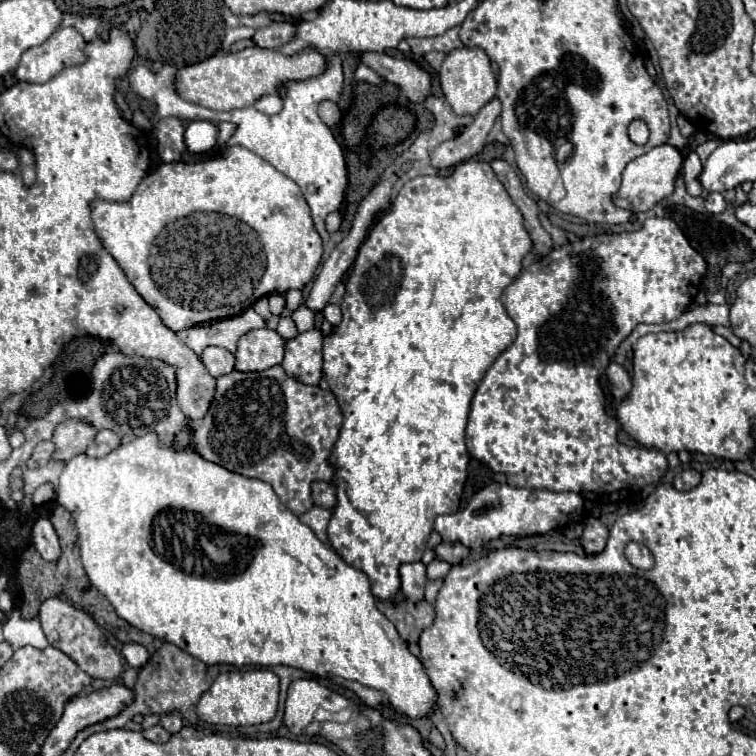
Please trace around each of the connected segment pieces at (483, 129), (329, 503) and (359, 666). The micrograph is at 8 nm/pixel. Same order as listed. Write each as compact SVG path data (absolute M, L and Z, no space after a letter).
M493 97L487 105L483 105L483 109L479 109L471 125L467 125L453 141L445 141L433 151L431 157L433 167L447 169L475 157L483 149L485 139L499 113L501 113L501 101L499 97Z
M315 481L313 483L313 501L315 501L315 505L319 505L323 509L333 511L337 505L335 487L331 483L325 483L325 481Z
M147 433L143 437L137 437L129 443L119 445L115 451L99 459L91 459L87 455L73 457L61 473L59 489L57 489L57 503L63 505L67 511L71 511L77 523L81 559L83 559L83 567L87 571L89 581L111 601L117 615L125 619L129 625L181 647L183 651L191 653L193 657L201 659L207 665L229 663L238 669L244 666L289 665L289 667L303 669L307 673L315 673L317 677L331 679L335 685L341 685L353 691L367 707L373 707L373 709L383 709L391 705L397 713L411 717L411 719L431 717L435 713L439 693L431 685L431 679L427 677L419 657L415 657L409 651L407 643L399 637L395 625L377 609L375 595L371 593L367 575L347 565L331 547L323 545L315 537L315 533L305 523L301 523L299 517L291 513L279 501L279 497L275 495L269 483L231 473L225 467L205 461L195 451L173 451L171 447L161 447L157 435Z

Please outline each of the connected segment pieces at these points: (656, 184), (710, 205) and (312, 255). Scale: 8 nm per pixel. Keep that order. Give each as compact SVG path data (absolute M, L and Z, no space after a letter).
M667 143L659 145L659 147L653 147L651 151L647 151L645 155L637 157L637 159L633 159L625 167L621 189L613 197L615 205L619 205L621 209L627 209L631 213L641 213L641 211L653 209L661 199L669 197L675 191L675 183L677 183L677 177L681 173L681 167L683 167L681 149L677 149L673 145L667 145Z
M709 193L709 197L705 199L707 213L723 213L725 207L727 207L727 203L725 203L721 193Z
M229 147L223 157L215 157L215 159L203 161L203 163L191 163L191 165L185 162L161 163L155 171L151 171L143 177L143 181L139 183L137 191L133 193L133 197L129 201L123 201L123 203L105 201L105 199L91 201L91 219L93 219L99 241L119 263L119 267L127 275L129 283L157 311L161 321L173 331L189 329L199 323L235 317L235 315L243 313L253 303L253 299L257 301L259 297L265 297L265 295L273 295L273 293L285 295L289 289L303 289L313 279L317 265L321 261L321 255L323 255L321 237L311 221L311 209L309 209L299 185L295 185L295 181L291 181L289 177L279 173L273 165L263 161L259 155L255 155L243 147Z

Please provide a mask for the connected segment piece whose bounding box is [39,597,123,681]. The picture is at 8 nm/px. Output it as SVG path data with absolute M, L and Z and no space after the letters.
M49 597L39 607L39 621L47 635L49 645L69 655L87 675L91 675L93 679L101 679L101 681L113 681L121 677L123 673L121 655L107 643L103 629L83 609L77 609L59 597Z

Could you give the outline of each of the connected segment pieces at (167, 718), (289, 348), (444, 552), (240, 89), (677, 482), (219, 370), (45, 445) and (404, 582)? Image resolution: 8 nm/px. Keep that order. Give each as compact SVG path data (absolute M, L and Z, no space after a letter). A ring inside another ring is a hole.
M167 713L167 715L161 715L161 723L159 723L163 729L167 729L169 733L177 733L181 731L183 727L183 721L179 715L173 715L173 713Z
M319 329L297 335L285 345L283 369L287 375L303 381L305 385L319 385L323 375L323 357L321 357L323 335Z
M441 541L437 547L435 547L435 555L443 561L449 561L449 563L459 563L461 559L465 559L469 555L469 549L461 543L449 543L449 541Z
M247 47L243 51L235 53L217 53L215 57L209 57L207 61L187 65L177 71L175 75L175 89L177 93L191 103L203 105L207 109L217 111L231 111L239 107L253 105L257 111L267 111L273 115L279 113L283 107L283 101L279 95L267 95L277 93L277 87L283 81L297 81L307 79L313 75L319 75L325 67L323 55L319 55L313 49L305 49L303 53L297 53L293 57L287 57L273 49L259 49L259 47ZM261 97L261 99L259 99Z
M687 469L683 473L679 473L675 479L673 479L673 487L677 491L691 491L693 487L697 487L701 481L701 473L693 471L693 469Z
M207 347L201 355L201 361L213 377L221 377L235 369L235 355L223 347Z
M41 441L41 443L35 447L33 455L29 457L27 467L29 467L29 469L35 469L35 467L43 467L43 465L47 465L49 459L51 459L53 449L55 449L55 447L53 447L53 441Z
M421 561L415 563L403 563L399 567L399 577L401 577L401 591L407 599L411 601L421 601L423 599L423 589L425 589L425 565Z

